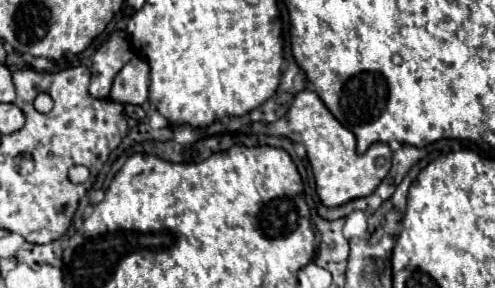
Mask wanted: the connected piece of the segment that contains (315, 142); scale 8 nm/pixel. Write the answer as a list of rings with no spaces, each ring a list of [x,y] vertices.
[[[308,89],[296,95],[290,111],[280,121],[270,125],[262,123],[260,127],[268,135],[282,135],[306,147],[308,161],[316,179],[316,191],[326,207],[336,207],[344,201],[366,197],[372,193],[372,189],[376,189],[376,185],[380,185],[392,167],[392,149],[386,143],[374,143],[366,153],[358,155],[354,133],[328,111],[328,107],[314,91]]]

